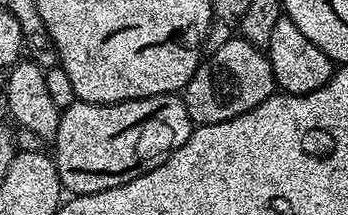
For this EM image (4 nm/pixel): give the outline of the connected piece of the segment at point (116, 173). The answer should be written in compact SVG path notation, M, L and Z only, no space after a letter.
M154 95L144 99L130 99L124 103L80 103L62 108L53 140L53 158L59 171L59 182L64 192L76 195L92 195L105 189L113 189L157 169L171 155L189 141L193 124L182 98L174 95Z

